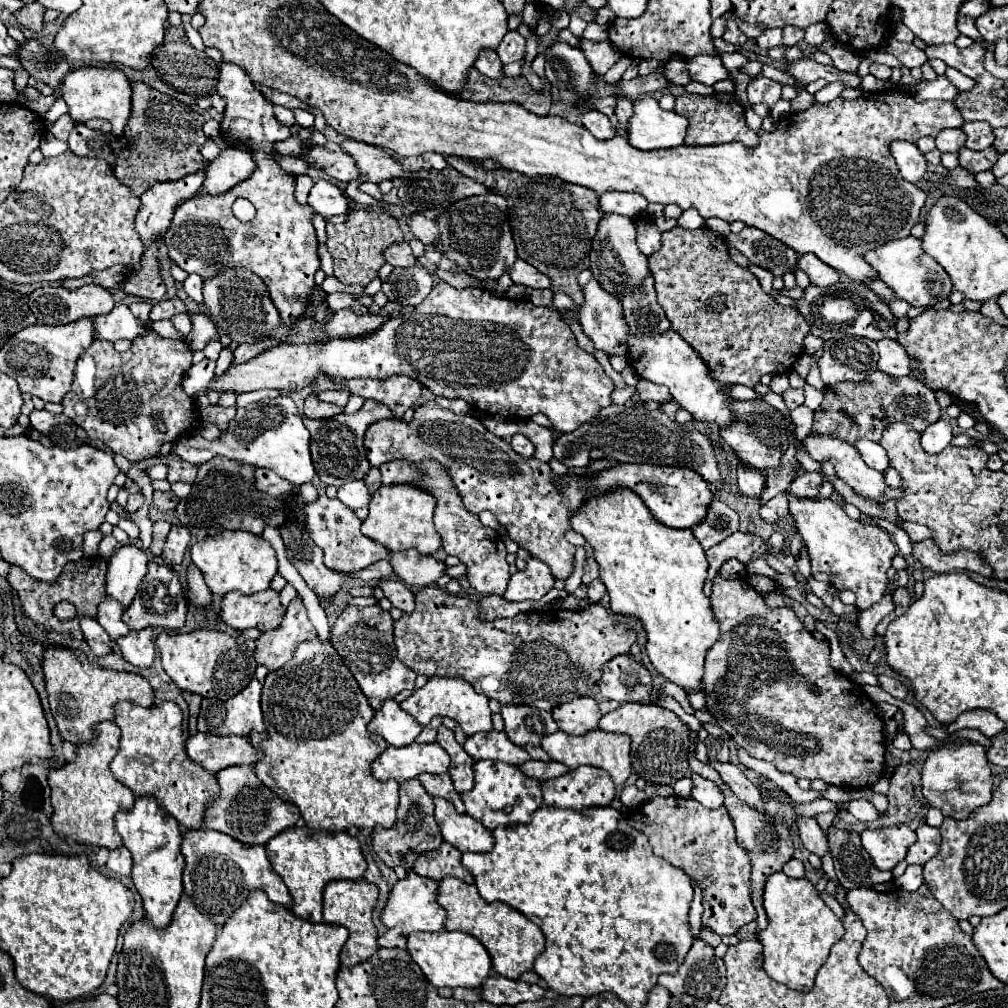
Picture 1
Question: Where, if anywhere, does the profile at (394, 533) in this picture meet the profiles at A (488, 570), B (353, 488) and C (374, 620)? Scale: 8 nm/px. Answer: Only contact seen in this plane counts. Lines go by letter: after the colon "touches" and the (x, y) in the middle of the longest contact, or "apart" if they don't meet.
A: touches (431, 495)
B: touches (371, 498)
C: apart

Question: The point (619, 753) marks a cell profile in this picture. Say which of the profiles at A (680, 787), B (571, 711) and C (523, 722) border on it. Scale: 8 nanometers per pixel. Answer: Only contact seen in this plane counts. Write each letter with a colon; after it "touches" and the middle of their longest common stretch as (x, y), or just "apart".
A: apart
B: touches (577, 734)
C: touches (548, 735)

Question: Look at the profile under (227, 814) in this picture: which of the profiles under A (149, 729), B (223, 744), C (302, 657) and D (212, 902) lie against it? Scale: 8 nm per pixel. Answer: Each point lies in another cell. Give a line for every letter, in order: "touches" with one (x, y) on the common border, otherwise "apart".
A: touches (212, 800)
B: touches (234, 765)
C: touches (275, 792)
D: touches (232, 837)

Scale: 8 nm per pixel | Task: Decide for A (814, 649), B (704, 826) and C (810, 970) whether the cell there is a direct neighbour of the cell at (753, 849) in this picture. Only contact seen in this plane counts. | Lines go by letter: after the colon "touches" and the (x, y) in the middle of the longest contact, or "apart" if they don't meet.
A: apart
B: touches (749, 860)
C: touches (762, 902)

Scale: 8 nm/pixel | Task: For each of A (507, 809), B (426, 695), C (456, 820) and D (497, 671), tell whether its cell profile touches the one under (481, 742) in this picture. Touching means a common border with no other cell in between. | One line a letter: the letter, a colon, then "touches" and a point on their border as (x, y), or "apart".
A: touches (498, 760)
B: touches (480, 731)
C: apart
D: apart

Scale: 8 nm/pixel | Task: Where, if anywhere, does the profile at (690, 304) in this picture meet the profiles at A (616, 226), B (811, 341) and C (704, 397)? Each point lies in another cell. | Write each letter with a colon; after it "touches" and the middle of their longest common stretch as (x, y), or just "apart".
A: touches (648, 265)
B: touches (803, 340)
C: touches (701, 358)

